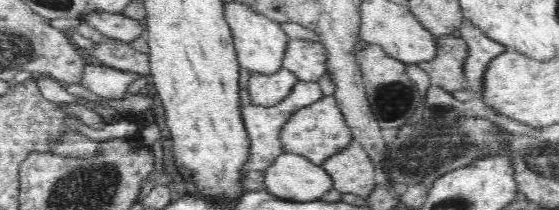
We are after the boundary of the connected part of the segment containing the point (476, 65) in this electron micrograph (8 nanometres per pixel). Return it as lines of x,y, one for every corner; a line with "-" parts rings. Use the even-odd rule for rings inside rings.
463,19
458,28
460,37
469,46
470,56
466,60
464,74
470,88
478,94
483,92
483,80
489,64
507,50
503,44
489,38
478,26

